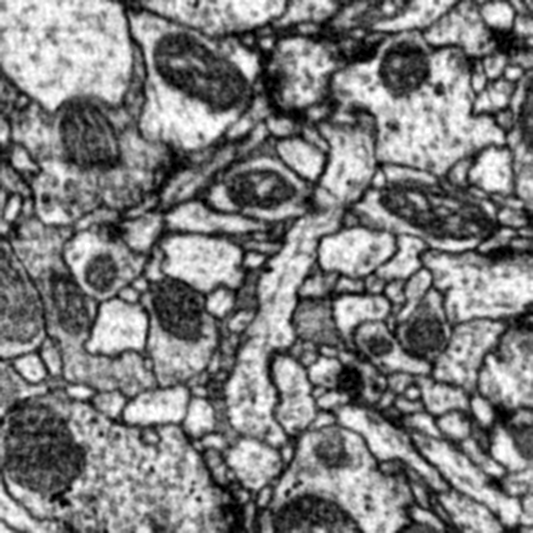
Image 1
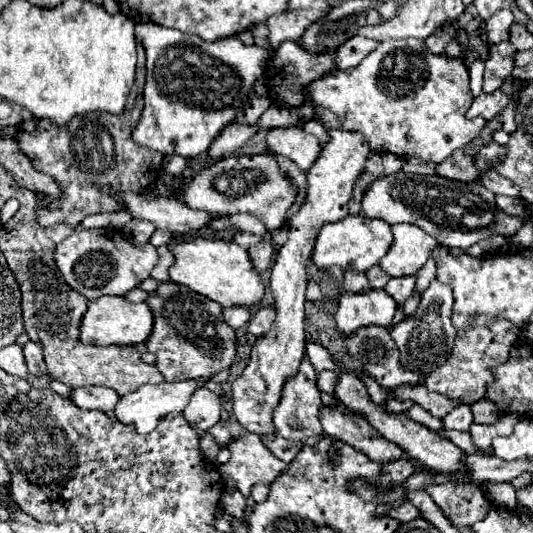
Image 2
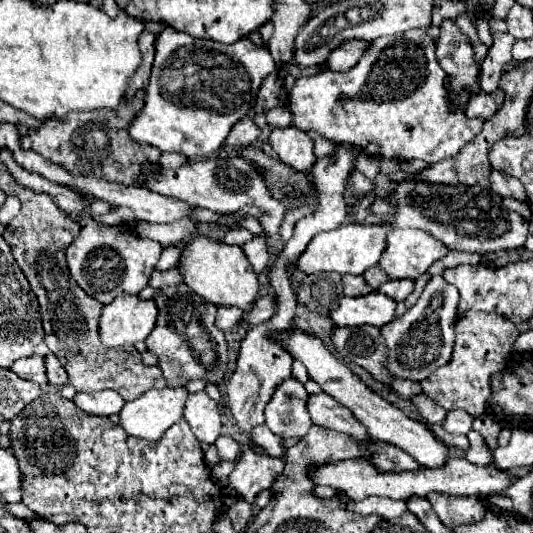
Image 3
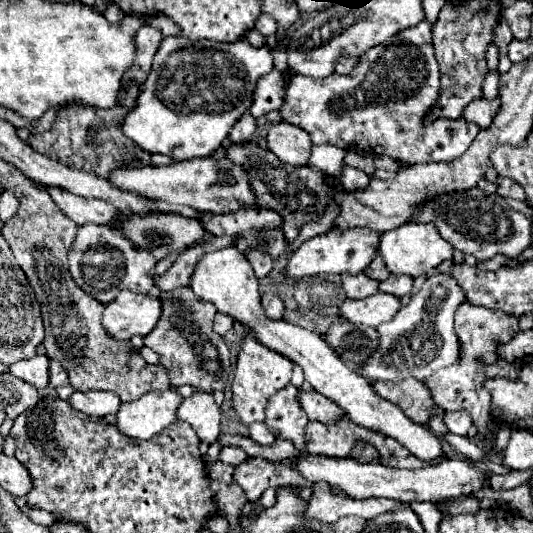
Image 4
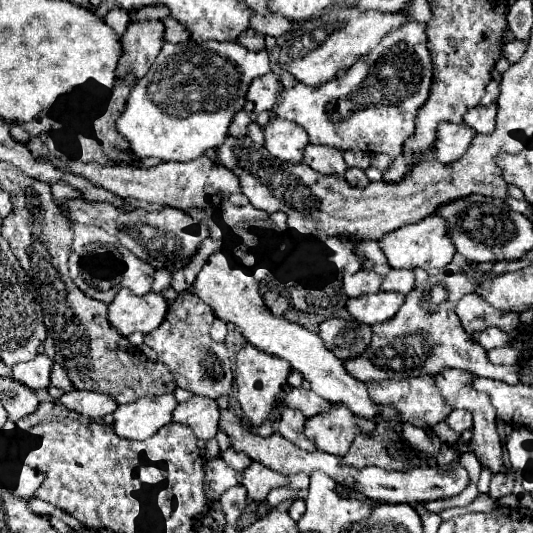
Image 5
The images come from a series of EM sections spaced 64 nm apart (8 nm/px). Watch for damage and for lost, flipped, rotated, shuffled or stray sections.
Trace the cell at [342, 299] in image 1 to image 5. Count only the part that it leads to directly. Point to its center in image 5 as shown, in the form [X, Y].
[380, 308]

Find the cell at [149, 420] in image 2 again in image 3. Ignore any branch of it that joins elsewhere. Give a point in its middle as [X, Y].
[149, 418]

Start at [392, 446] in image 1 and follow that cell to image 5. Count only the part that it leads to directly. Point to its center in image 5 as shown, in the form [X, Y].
[311, 404]

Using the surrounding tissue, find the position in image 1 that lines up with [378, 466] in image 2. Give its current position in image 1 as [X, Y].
[378, 453]

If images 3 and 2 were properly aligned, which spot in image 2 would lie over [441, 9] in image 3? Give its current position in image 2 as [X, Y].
[441, 19]

